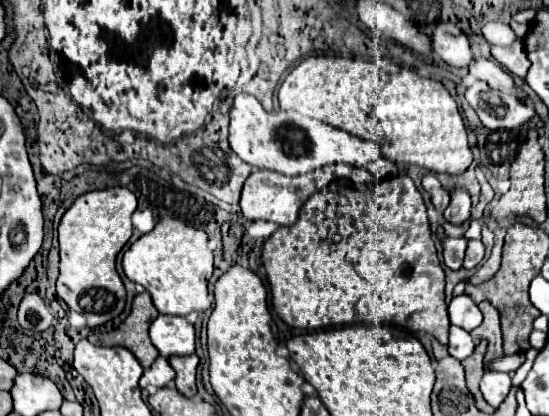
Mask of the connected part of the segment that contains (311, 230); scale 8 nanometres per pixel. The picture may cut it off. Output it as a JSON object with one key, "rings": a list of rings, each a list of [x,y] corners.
{"rings":[[[395,176],[389,180],[383,180],[375,186],[369,184],[355,184],[349,178],[343,180],[335,180],[333,184],[329,184],[325,190],[313,194],[307,198],[305,206],[301,206],[299,218],[293,226],[281,226],[263,246],[263,256],[261,262],[267,270],[267,280],[271,286],[271,304],[273,310],[277,312],[277,316],[293,326],[302,330],[315,330],[327,328],[327,326],[343,326],[343,324],[371,324],[371,322],[379,322],[379,324],[389,324],[389,326],[401,326],[407,328],[409,332],[427,332],[431,336],[435,336],[441,344],[447,346],[447,332],[449,332],[449,314],[447,314],[447,302],[445,302],[445,274],[443,268],[439,264],[437,258],[437,250],[435,244],[431,240],[431,230],[429,230],[429,220],[427,220],[427,212],[425,212],[425,204],[423,198],[419,194],[419,190],[415,188],[413,180],[409,176]]]}

